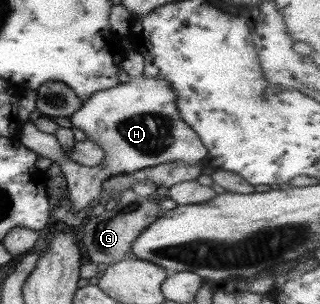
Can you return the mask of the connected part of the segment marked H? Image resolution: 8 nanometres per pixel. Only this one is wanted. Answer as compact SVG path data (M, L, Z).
M139 76L120 82L119 85L97 91L82 102L69 117L71 127L80 129L87 140L96 143L104 151L104 160L95 167L81 167L67 159L54 134L41 133L31 121L21 124L16 134L17 140L38 156L58 163L67 181L66 195L71 211L83 211L102 189L101 182L113 175L133 173L144 167L159 165L168 161L200 163L207 150L199 141L196 133L183 123L175 107L175 96L164 79L147 79Z

